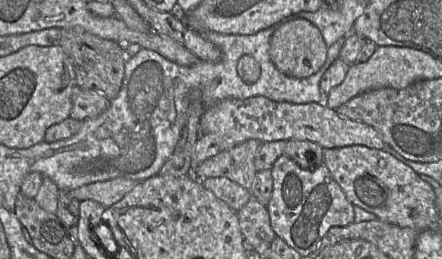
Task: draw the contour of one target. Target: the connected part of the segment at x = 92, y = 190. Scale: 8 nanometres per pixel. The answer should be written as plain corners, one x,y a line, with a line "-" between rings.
114,178
94,182
69,191
71,197
83,201
94,200
106,208
120,201
139,182
127,178

